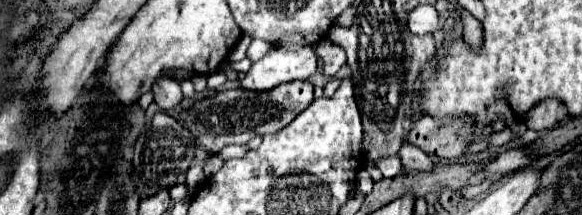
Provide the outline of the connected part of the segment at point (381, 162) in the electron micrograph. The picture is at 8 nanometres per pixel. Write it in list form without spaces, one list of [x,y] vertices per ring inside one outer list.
[[[398,155],[383,157],[373,162],[385,178],[395,177],[403,171]]]

